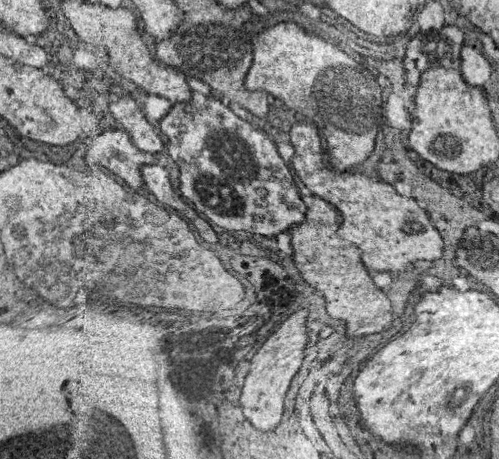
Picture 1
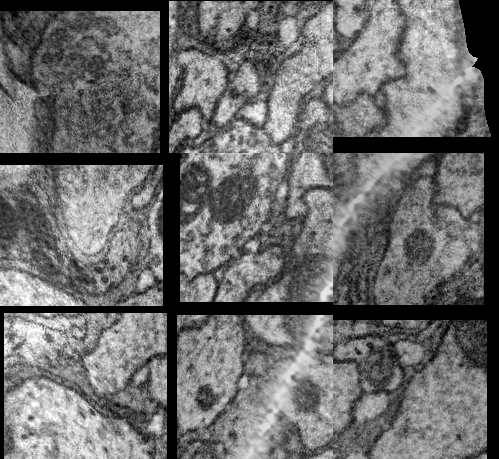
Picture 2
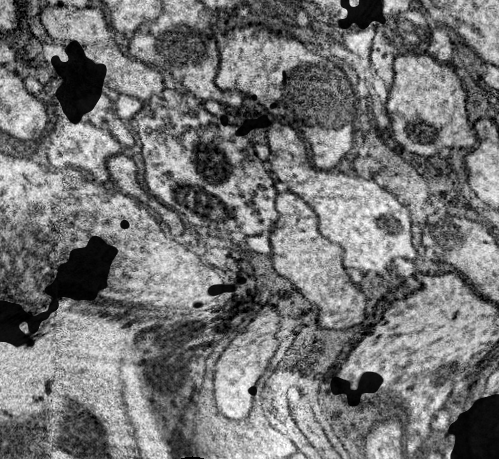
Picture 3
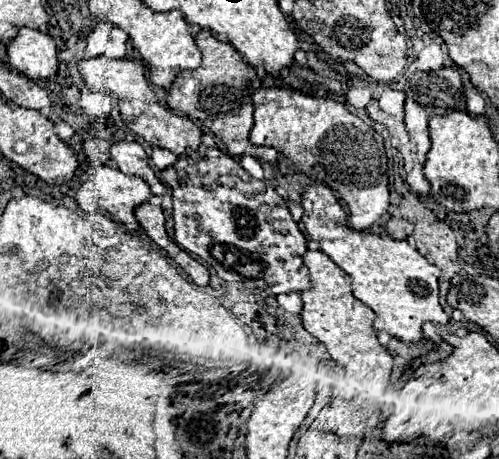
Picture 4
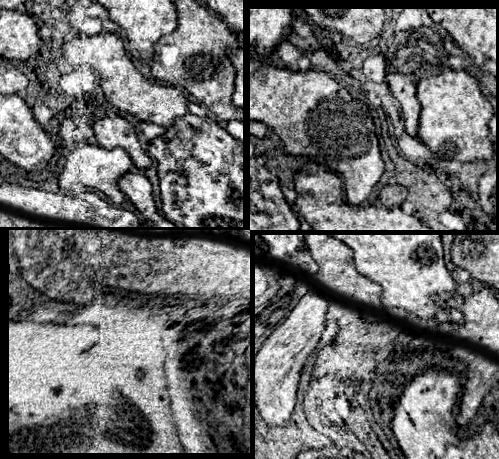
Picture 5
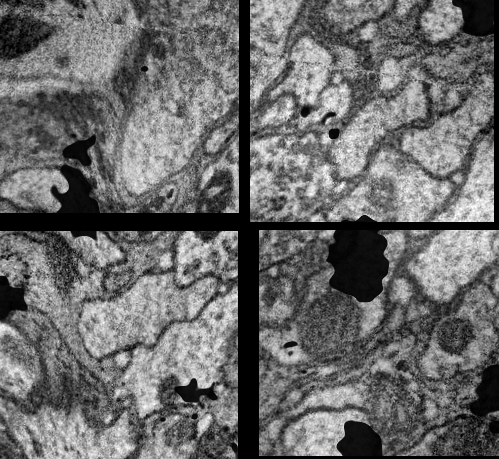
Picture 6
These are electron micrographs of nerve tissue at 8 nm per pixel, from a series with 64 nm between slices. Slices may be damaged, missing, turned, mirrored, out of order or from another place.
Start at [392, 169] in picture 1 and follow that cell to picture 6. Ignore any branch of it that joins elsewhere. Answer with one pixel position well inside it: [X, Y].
[233, 374]

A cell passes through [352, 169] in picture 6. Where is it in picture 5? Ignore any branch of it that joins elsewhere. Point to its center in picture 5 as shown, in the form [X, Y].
[126, 88]

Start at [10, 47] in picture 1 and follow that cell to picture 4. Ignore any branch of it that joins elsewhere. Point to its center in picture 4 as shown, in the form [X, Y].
[17, 89]

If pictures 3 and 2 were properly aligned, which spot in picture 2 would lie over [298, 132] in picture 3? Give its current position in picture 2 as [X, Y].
[276, 281]

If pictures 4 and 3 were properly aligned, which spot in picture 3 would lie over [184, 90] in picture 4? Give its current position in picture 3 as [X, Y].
[149, 38]

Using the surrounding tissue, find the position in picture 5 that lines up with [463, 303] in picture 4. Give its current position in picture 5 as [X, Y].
[468, 263]

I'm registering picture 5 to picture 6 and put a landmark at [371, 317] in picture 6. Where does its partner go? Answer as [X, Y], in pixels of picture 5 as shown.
[325, 89]

